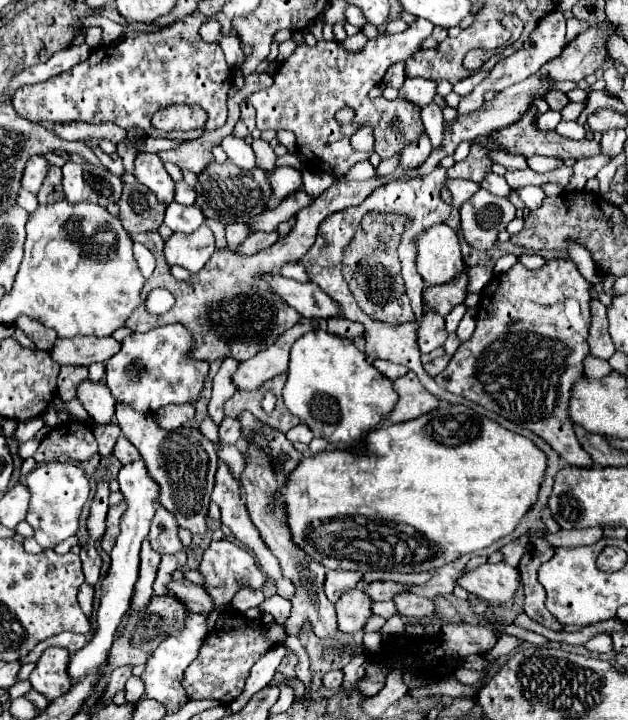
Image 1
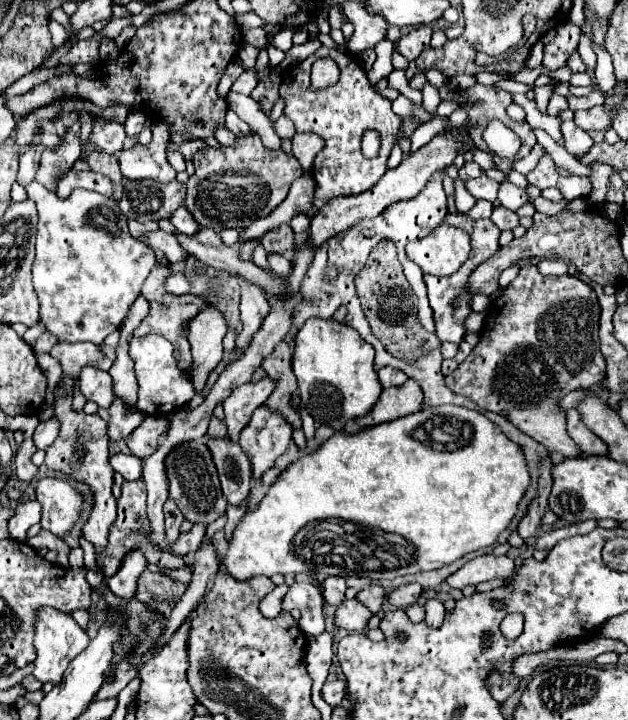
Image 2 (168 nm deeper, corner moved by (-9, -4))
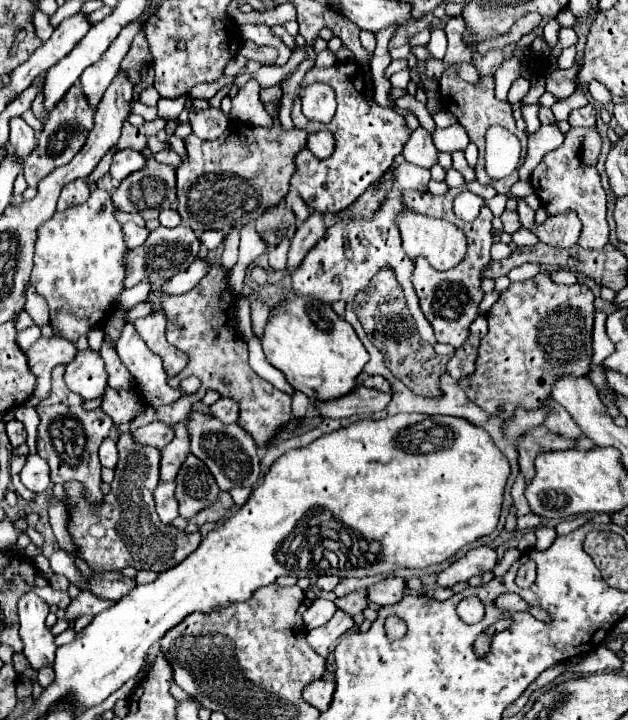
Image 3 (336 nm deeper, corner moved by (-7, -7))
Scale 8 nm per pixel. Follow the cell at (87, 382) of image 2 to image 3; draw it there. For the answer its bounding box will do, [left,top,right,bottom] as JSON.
[65,350,107,400]

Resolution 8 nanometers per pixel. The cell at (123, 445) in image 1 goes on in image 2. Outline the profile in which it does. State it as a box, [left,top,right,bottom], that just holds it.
[125,415,167,459]

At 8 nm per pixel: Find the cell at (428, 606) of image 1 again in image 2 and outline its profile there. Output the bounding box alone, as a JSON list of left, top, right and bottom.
[387,583,421,609]

